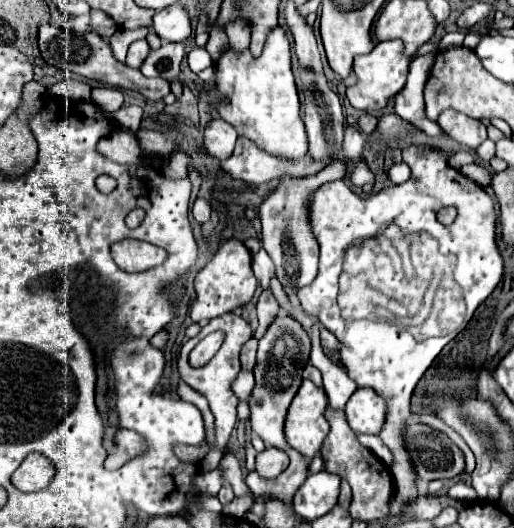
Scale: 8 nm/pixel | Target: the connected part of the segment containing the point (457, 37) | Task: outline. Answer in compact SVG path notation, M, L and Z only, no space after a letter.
M459 31L445 34L438 45L438 51L450 49L450 47L461 46L465 35Z

